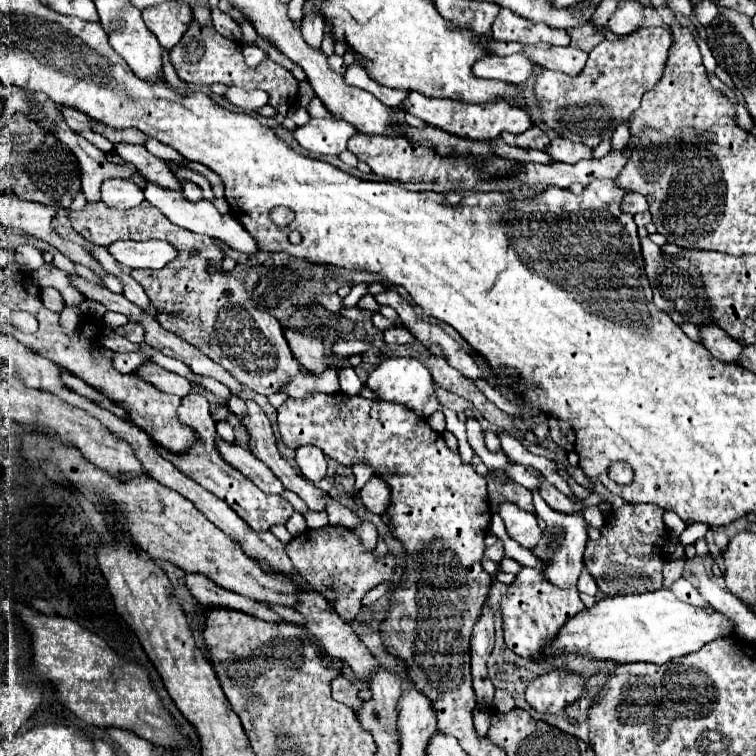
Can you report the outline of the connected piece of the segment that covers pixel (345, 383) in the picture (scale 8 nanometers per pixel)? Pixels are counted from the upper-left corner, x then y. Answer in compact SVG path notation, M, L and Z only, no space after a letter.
M346 366L346 368L340 370L340 374L338 374L338 384L340 384L340 390L342 390L344 394L358 394L360 388L364 386L364 384L358 380L354 368L350 368L350 366Z

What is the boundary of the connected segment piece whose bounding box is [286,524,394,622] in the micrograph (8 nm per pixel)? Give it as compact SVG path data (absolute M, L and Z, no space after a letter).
M324 526L316 530L304 530L286 544L286 554L292 560L294 568L316 588L320 590L336 608L344 622L354 622L360 612L362 596L392 578L394 558L386 554L382 560L376 560L372 552L366 552L356 534L350 528L342 526Z

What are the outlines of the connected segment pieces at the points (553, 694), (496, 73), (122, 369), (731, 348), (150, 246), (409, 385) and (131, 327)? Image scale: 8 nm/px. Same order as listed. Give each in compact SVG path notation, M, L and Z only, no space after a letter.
M548 672L548 674L532 680L532 684L526 688L526 700L536 712L556 714L564 706L568 706L570 702L576 700L576 676L568 676L568 672Z
M512 54L512 56L484 56L480 60L474 62L472 72L478 78L486 78L486 80L502 80L506 84L522 84L526 82L526 78L532 74L534 64L520 54Z
M130 352L130 354L114 354L112 358L112 366L120 372L120 374L130 374L134 372L138 366L142 366L146 362L146 358L140 352Z
M702 324L702 326L698 326L698 332L700 332L702 346L712 356L716 356L718 360L724 360L724 362L738 360L742 346L736 340L730 340L730 336L726 336L726 332L720 330L716 324Z
M118 240L108 246L108 252L114 256L116 262L128 268L164 268L168 262L176 258L176 248L170 248L168 242L148 240L148 242L134 242L134 240Z
M388 358L388 360L380 362L380 366L374 372L370 372L366 386L374 392L374 400L402 404L402 406L414 410L422 418L428 418L440 410L440 404L434 396L432 376L428 376L428 370L424 368L424 364L420 364L414 358Z
M128 322L126 326L116 328L116 332L122 334L124 338L128 338L130 342L142 342L142 334L144 334L142 326L140 324L134 324L134 322Z

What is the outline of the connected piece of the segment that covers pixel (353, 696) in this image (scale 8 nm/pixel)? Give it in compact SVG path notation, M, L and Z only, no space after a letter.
M338 676L332 682L332 698L340 704L350 706L350 708L358 708L362 704L362 700L358 698L358 686L348 682L344 676Z

